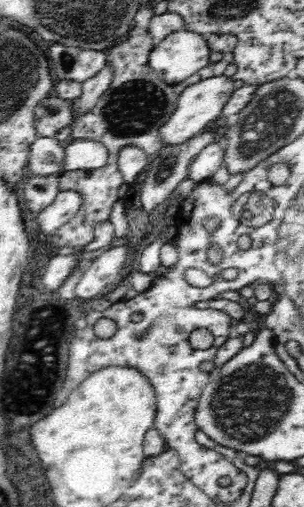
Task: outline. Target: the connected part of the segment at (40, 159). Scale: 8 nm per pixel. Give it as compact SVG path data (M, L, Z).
M55 137L38 138L30 145L27 165L34 176L60 175L66 167L66 148Z

